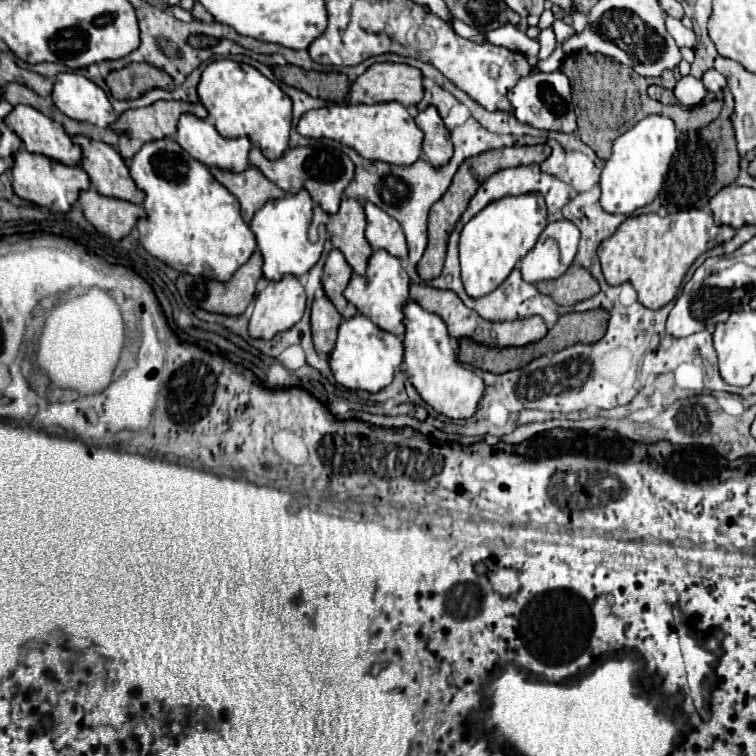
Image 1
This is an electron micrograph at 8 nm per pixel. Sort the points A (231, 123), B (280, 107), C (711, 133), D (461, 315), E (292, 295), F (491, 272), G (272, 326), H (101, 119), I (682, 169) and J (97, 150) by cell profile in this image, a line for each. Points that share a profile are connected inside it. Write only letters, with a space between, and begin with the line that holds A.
A B
C I
D
E G
F
H
J

